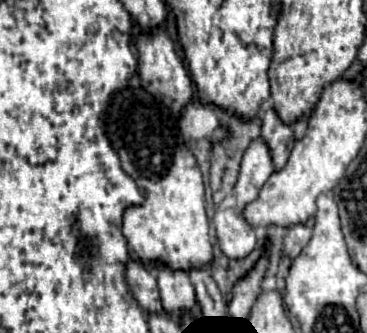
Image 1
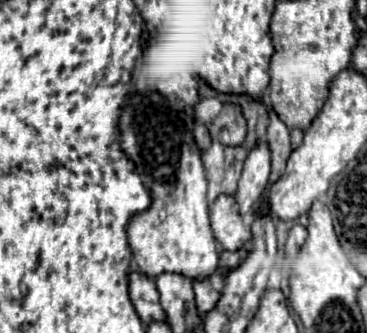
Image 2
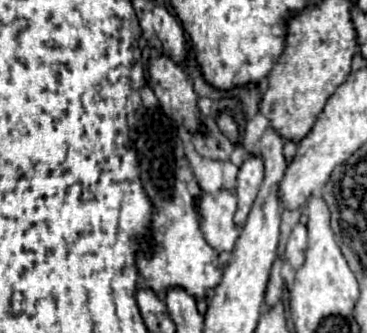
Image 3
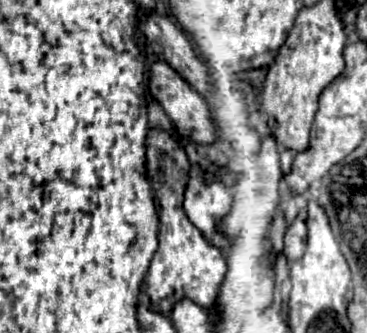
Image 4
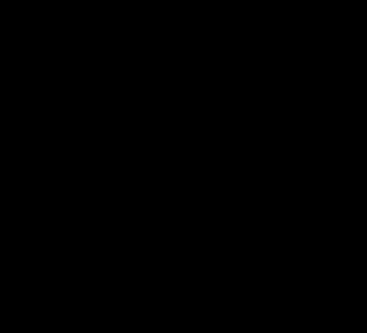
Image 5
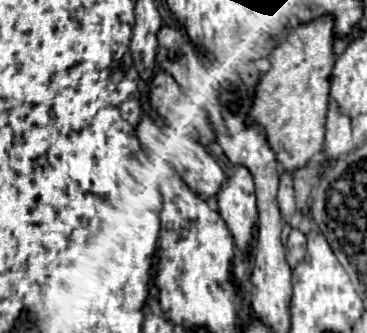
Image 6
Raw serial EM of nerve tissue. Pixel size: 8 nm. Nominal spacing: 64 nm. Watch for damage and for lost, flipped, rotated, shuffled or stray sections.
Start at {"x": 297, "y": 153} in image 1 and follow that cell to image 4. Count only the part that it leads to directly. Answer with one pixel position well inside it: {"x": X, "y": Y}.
{"x": 345, "y": 110}

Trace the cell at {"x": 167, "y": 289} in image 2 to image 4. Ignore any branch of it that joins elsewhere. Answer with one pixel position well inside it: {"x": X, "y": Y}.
{"x": 196, "y": 328}

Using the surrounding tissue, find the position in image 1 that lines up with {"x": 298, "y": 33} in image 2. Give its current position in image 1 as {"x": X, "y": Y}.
{"x": 302, "y": 33}

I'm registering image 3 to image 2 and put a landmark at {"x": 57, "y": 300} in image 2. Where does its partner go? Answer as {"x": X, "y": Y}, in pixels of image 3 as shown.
{"x": 59, "y": 296}

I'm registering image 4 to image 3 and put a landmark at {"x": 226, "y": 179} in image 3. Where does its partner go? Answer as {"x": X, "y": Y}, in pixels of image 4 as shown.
{"x": 223, "y": 180}

